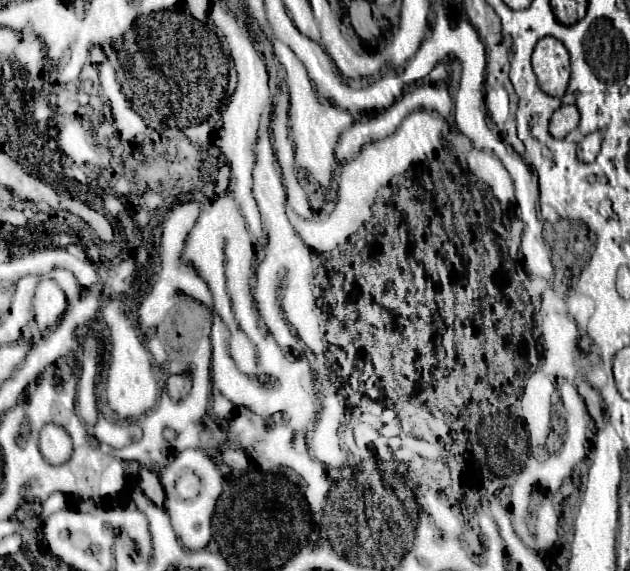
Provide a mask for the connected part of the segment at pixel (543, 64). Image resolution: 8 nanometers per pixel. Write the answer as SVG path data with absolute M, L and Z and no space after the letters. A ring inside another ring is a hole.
M544 37L538 41L532 53L532 67L544 93L552 97L562 97L566 93L570 79L570 57L558 39Z

